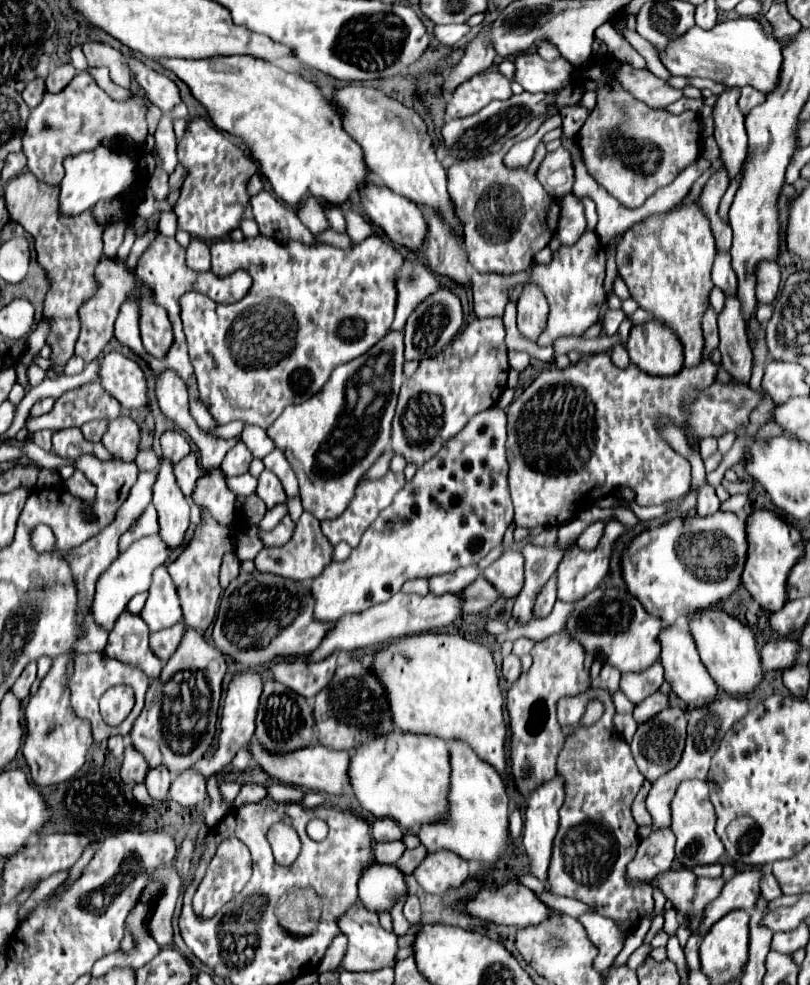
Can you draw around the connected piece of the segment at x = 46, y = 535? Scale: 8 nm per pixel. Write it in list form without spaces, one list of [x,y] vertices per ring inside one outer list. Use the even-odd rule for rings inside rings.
[[[37,526],[37,528],[33,530],[31,540],[33,540],[33,546],[35,546],[37,552],[53,550],[53,544],[55,544],[53,532],[51,532],[51,528],[47,528],[47,526]]]

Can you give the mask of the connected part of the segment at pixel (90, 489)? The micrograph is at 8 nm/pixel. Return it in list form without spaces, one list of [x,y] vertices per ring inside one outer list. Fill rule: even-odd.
[[[75,470],[75,474],[65,484],[73,496],[79,496],[87,502],[91,502],[95,498],[95,486],[85,478],[85,474],[81,470]]]

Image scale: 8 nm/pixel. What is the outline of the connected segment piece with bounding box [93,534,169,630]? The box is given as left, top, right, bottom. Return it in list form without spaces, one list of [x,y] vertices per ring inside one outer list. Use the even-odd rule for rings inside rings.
[[[153,534],[153,536],[147,536],[147,538],[141,538],[137,542],[133,542],[125,552],[121,552],[115,562],[111,562],[111,566],[99,576],[99,582],[97,582],[97,588],[95,588],[95,600],[93,600],[93,612],[95,612],[95,620],[111,630],[115,620],[119,618],[119,614],[125,610],[127,602],[139,594],[139,592],[147,592],[149,590],[149,584],[151,584],[151,572],[165,564],[167,560],[167,546],[163,544],[163,540],[159,538],[159,534]]]

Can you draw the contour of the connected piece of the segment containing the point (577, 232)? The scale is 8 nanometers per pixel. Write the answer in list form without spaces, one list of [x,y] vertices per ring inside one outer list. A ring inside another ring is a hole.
[[[565,194],[563,198],[557,198],[557,202],[559,206],[563,206],[563,214],[559,216],[555,236],[561,240],[561,244],[575,244],[585,232],[583,204],[575,194]]]

